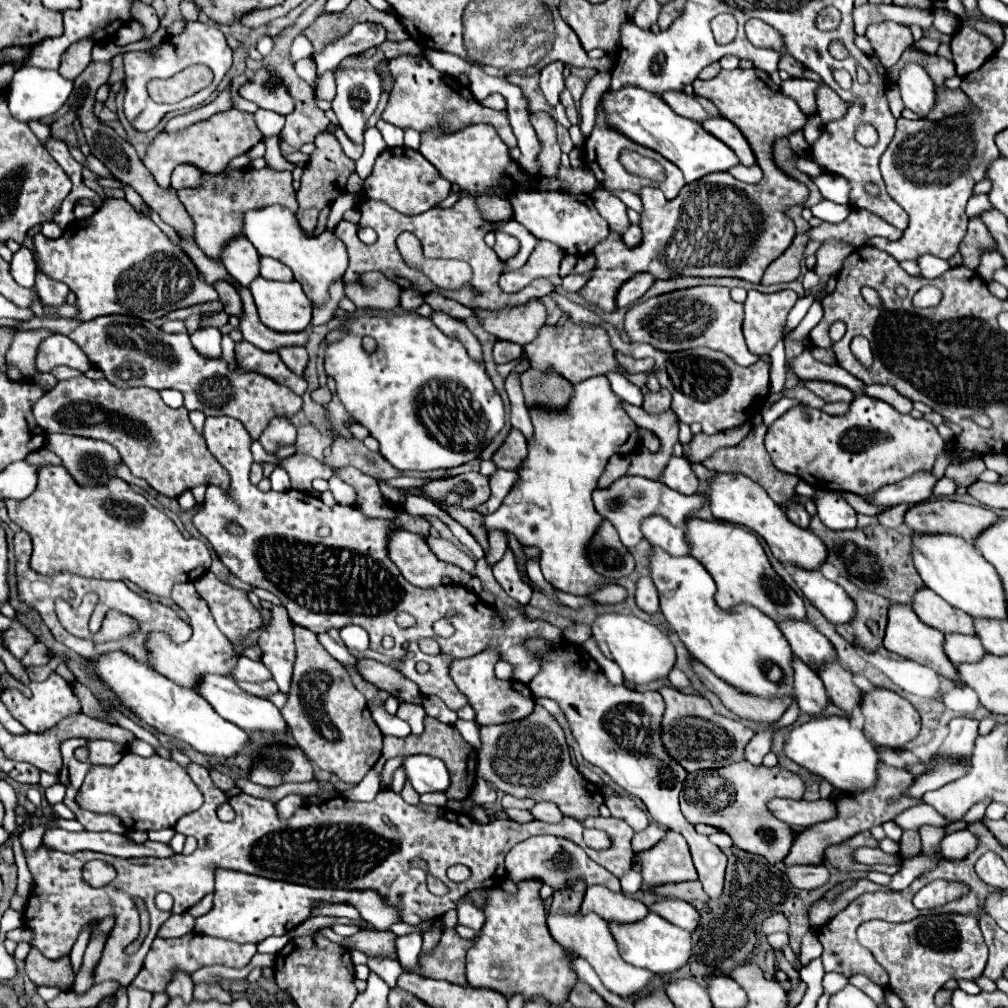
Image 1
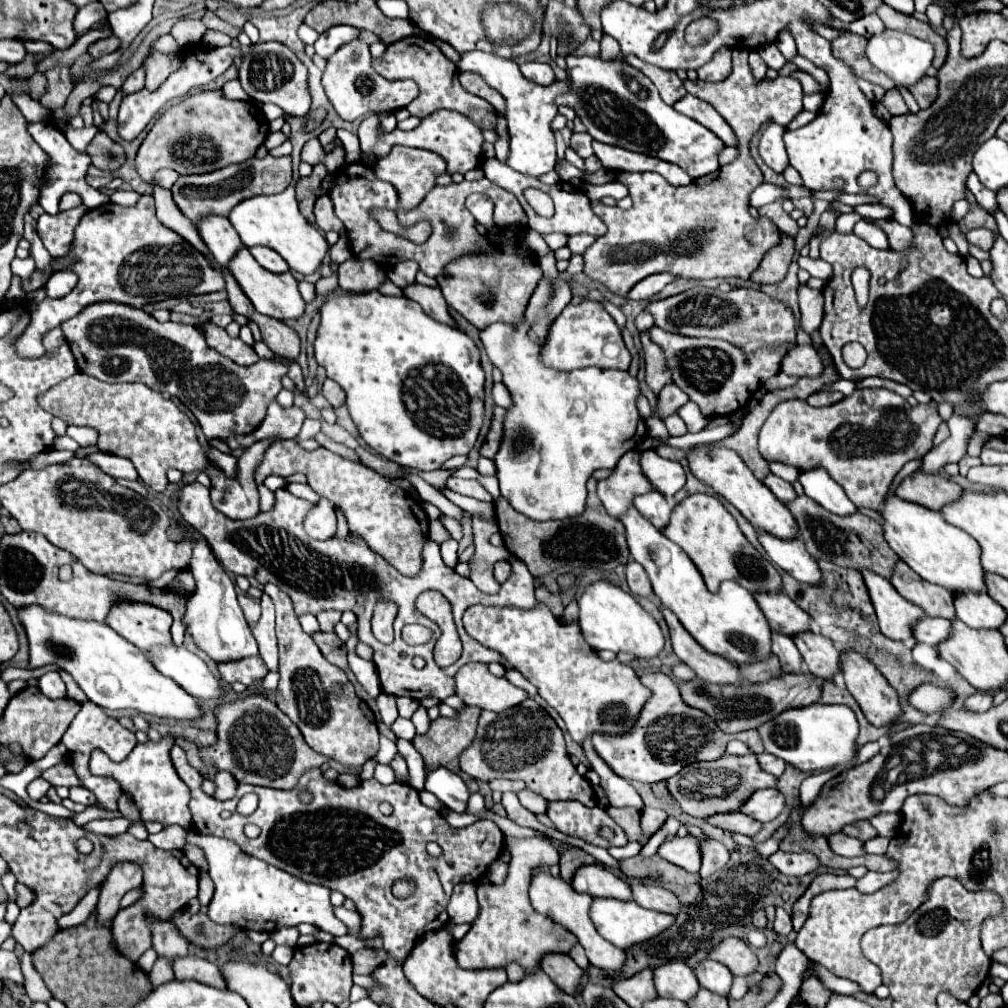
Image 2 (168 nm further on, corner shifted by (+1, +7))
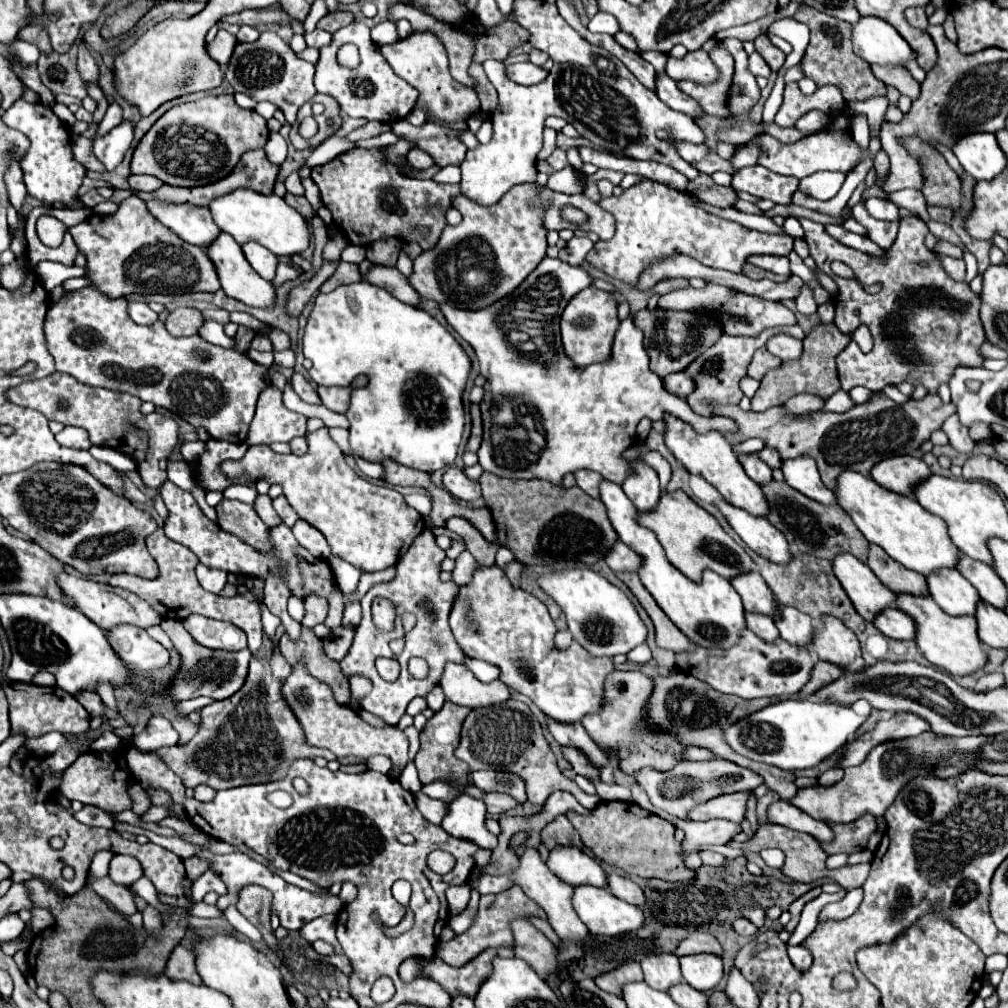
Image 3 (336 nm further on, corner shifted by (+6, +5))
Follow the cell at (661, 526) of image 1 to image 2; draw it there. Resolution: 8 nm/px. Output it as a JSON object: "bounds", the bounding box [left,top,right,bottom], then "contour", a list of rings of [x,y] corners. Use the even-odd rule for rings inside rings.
{"bounds":[633,491,671,529],"contour":[[[649,491],[643,495],[635,495],[633,505],[641,511],[643,517],[647,517],[657,529],[663,529],[669,523],[669,515],[671,515],[671,507],[667,503],[667,499],[657,493],[657,491]]]}

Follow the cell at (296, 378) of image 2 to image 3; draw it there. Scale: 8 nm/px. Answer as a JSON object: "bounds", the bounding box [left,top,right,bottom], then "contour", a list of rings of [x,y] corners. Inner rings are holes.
{"bounds":[290,373,320,403],"contour":[[[294,373],[292,379],[290,379],[290,383],[292,383],[294,391],[296,391],[296,393],[306,401],[306,403],[320,403],[318,393],[310,387],[310,383],[308,383],[300,373]]]}

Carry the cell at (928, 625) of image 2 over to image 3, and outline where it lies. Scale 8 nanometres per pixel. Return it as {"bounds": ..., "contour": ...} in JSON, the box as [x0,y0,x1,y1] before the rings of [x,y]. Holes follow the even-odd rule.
{"bounds":[874,607,916,641],"contour":[[[894,607],[884,609],[874,619],[874,627],[878,627],[890,639],[898,639],[898,641],[916,639],[916,625],[912,623],[912,617],[904,615],[904,611],[896,611]]]}

